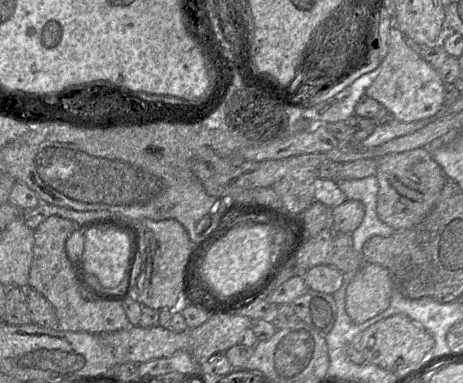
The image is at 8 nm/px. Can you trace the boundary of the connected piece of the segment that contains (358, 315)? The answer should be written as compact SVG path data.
M363 264L346 289L347 315L356 324L364 323L389 307L392 291L393 283L386 268Z

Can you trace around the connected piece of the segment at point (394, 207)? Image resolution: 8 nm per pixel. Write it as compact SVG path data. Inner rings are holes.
M417 148L378 158L376 178L378 180L377 215L395 231L412 228L423 221L436 204L447 180L442 168L431 156L430 148Z

